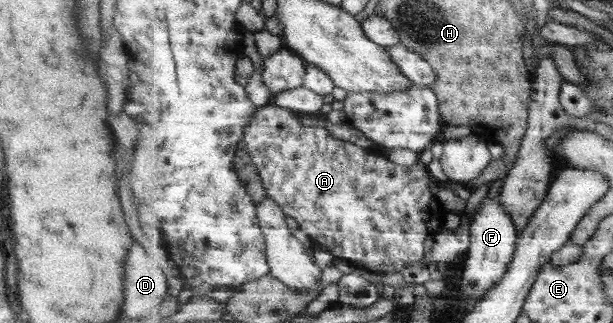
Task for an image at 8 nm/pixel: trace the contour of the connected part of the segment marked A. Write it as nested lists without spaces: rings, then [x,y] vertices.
[[[275,103],[258,108],[258,112],[254,120],[246,127],[244,142],[247,147],[247,152],[252,157],[257,170],[260,172],[261,180],[263,181],[265,190],[268,191],[268,197],[276,201],[281,208],[284,209],[286,216],[293,218],[309,238],[313,246],[319,244],[331,252],[336,258],[342,258],[357,267],[357,269],[367,269],[374,273],[403,273],[412,263],[423,260],[426,257],[427,250],[425,249],[425,241],[427,237],[432,239],[443,231],[445,217],[448,214],[443,205],[440,203],[435,192],[429,190],[429,184],[436,183],[433,177],[428,173],[427,167],[420,162],[415,163],[411,167],[401,167],[391,163],[384,156],[370,155],[367,149],[357,147],[349,141],[339,141],[330,135],[327,130],[326,123],[321,119],[313,120],[309,124],[302,122],[302,116],[290,109],[281,107]]]

